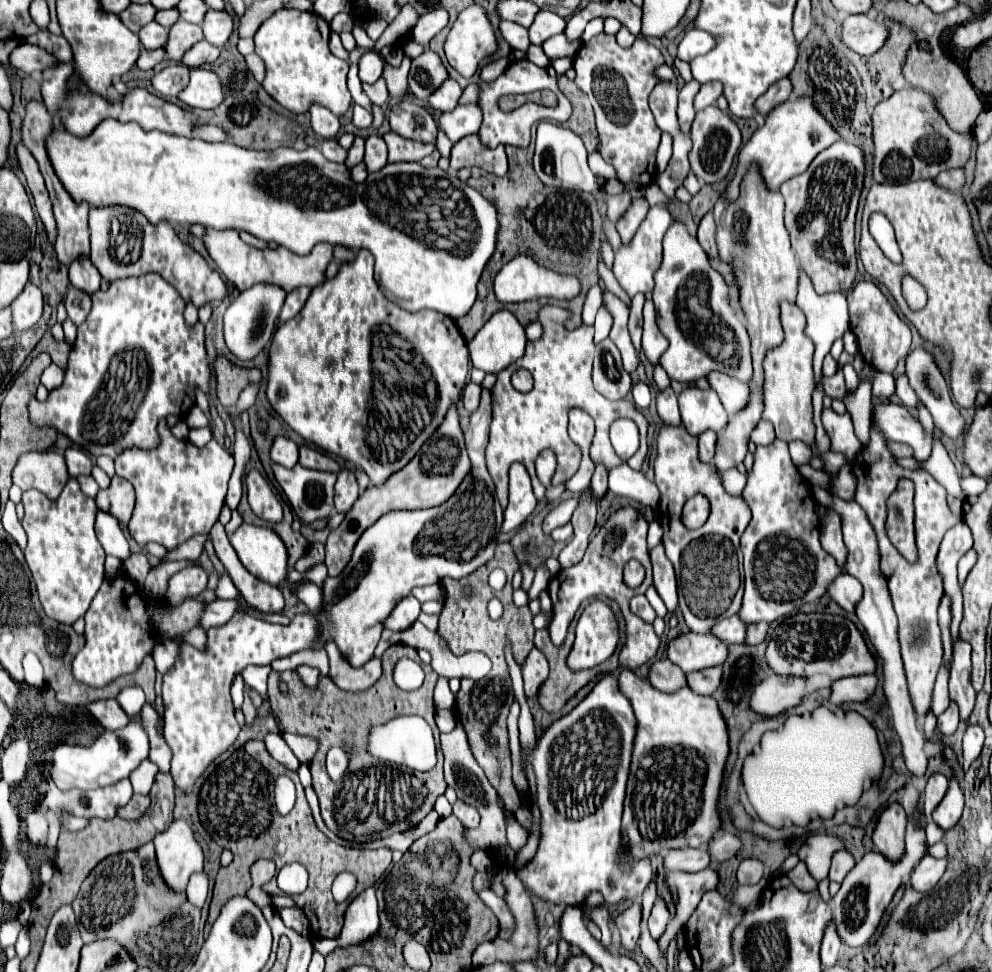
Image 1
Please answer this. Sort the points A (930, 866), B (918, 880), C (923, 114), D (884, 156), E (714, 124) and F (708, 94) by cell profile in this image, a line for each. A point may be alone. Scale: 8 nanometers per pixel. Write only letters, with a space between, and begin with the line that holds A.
A B
C D
E
F

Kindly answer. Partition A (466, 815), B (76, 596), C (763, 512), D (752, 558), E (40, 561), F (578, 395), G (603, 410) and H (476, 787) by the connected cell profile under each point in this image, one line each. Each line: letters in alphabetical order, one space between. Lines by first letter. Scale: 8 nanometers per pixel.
A
B E
C D
F G
H

